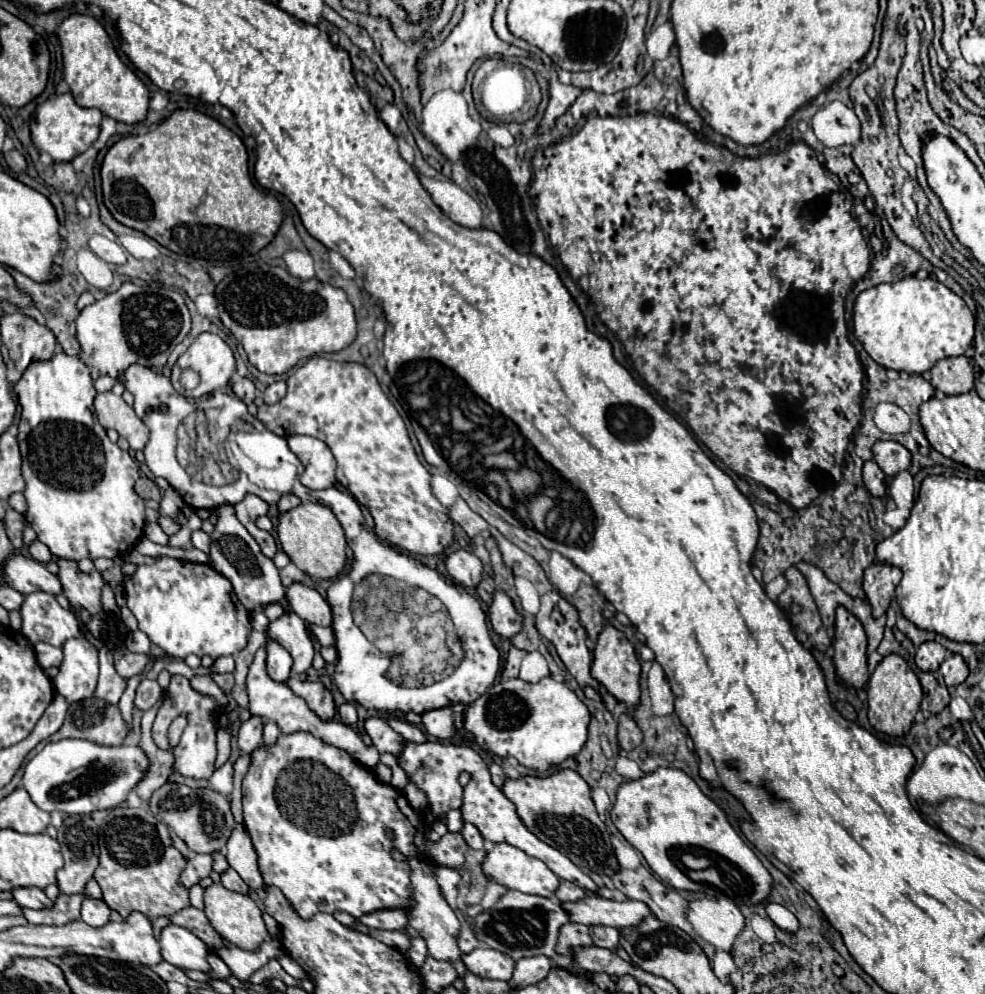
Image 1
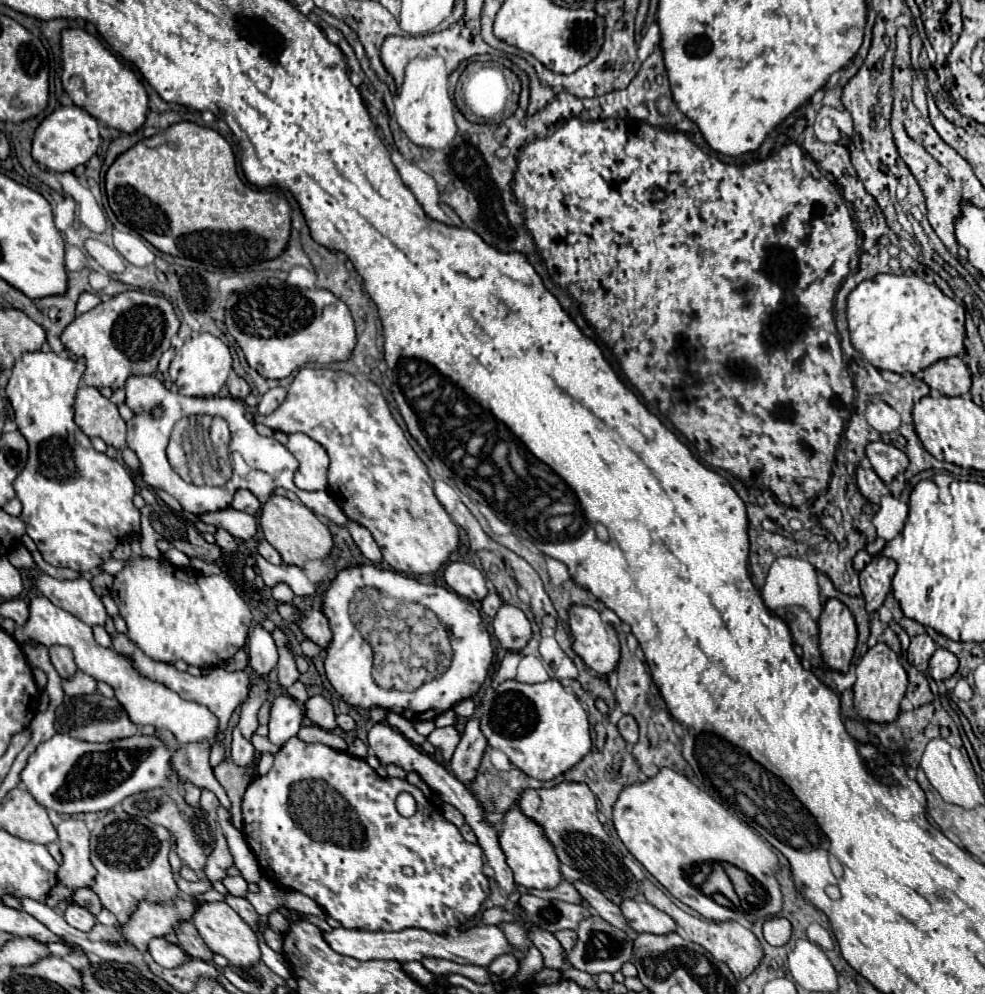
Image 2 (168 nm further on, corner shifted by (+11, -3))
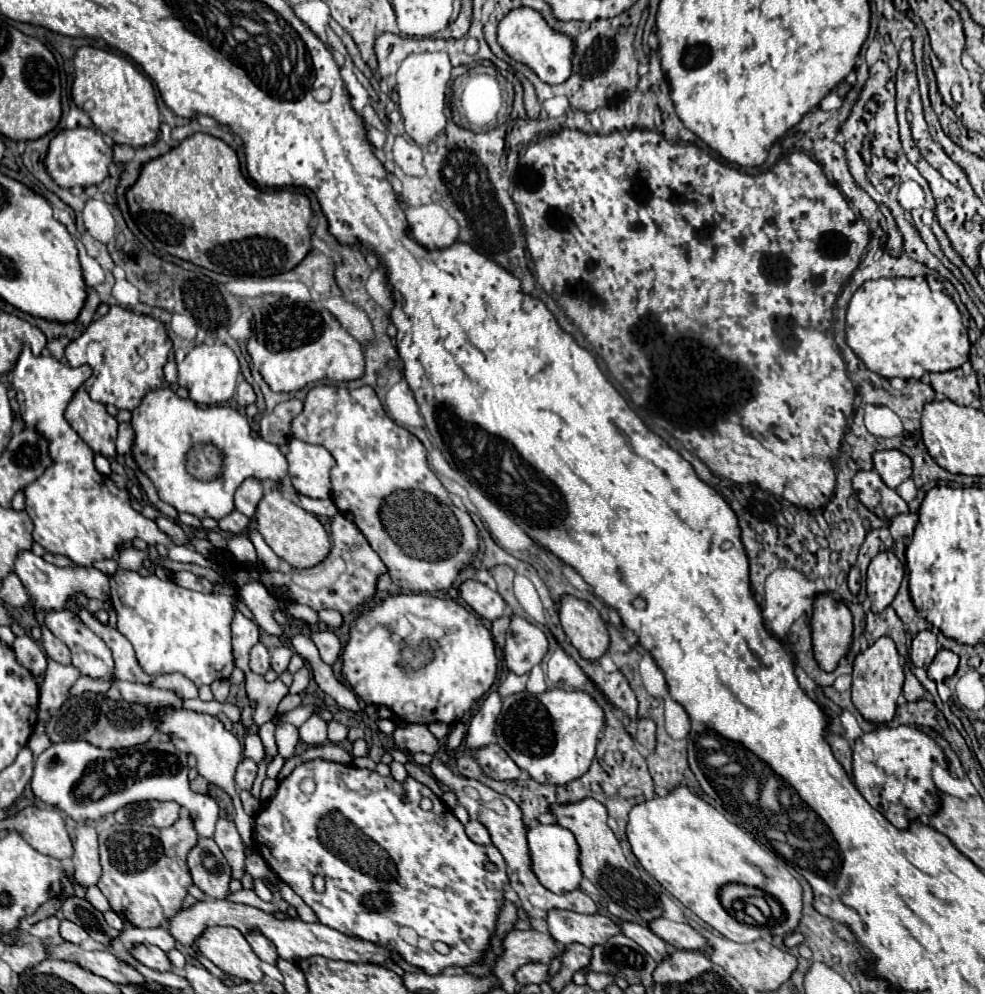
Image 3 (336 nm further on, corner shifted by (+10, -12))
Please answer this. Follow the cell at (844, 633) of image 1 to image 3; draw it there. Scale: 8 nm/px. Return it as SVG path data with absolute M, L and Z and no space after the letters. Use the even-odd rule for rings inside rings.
M820 593L814 597L810 629L818 665L824 671L834 671L852 643L850 609L842 601L832 599L828 593Z

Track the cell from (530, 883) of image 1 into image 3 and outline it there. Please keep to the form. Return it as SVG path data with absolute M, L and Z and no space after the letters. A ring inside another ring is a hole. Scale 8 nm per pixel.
M538 825L528 831L528 847L532 857L532 869L538 881L552 893L566 893L580 887L582 869L580 869L580 847L574 835L560 825Z

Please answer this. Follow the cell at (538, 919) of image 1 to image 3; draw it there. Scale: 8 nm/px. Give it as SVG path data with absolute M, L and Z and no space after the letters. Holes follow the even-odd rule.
M552 909L548 911L546 919L550 935L562 943L582 943L586 947L596 947L604 945L608 937L620 935L620 925L600 913L594 915L582 915L576 911L562 911L562 909Z

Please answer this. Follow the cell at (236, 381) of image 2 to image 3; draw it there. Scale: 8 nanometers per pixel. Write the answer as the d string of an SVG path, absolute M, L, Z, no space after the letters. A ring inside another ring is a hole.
M244 379L238 383L236 401L238 401L238 405L242 405L242 407L246 407L246 405L250 405L250 403L256 401L256 393L254 393L252 385L250 385L248 381L244 381Z

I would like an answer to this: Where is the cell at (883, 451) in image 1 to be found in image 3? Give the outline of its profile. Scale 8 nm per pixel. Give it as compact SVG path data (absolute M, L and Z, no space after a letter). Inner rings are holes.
M898 449L876 451L874 469L890 489L896 489L902 481L906 481L912 475L912 461Z

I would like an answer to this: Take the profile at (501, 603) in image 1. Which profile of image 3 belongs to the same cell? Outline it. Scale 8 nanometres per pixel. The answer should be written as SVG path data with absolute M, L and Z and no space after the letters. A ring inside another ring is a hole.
M512 617L506 631L506 665L512 673L530 673L534 665L540 665L548 653L548 639L544 631L526 621L524 617Z

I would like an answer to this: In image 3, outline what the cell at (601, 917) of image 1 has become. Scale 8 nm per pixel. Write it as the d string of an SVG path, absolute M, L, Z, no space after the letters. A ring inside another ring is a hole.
M654 919L650 925L652 933L662 937L668 945L676 949L686 949L686 951L706 951L708 941L702 937L696 929L692 929L688 923L676 923L670 919Z

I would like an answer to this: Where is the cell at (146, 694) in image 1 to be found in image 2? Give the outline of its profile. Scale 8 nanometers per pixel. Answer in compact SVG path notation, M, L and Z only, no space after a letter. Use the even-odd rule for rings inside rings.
M37 596L37 598L31 600L29 618L23 626L15 628L13 636L19 644L35 640L35 642L39 642L47 648L55 646L55 644L71 648L73 654L75 654L77 668L87 672L95 680L101 680L101 682L107 682L109 686L113 686L119 704L123 704L125 712L129 714L129 720L137 726L151 724L155 728L169 728L175 734L179 744L199 742L199 740L205 740L205 738L213 740L217 736L217 718L205 706L201 706L197 702L183 700L177 692L171 692L169 688L163 688L163 684L151 684L151 680L143 680L143 676L139 676L139 672L135 672L135 668L131 668L129 660L125 660L123 656L119 656L117 652L113 652L109 648L99 646L93 640L91 626L83 624L73 614L53 606L43 596Z

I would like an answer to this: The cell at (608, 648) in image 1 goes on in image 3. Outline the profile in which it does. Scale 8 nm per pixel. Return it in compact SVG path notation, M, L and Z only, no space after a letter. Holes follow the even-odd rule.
M564 595L560 599L560 623L584 659L598 661L608 651L606 623L588 601Z

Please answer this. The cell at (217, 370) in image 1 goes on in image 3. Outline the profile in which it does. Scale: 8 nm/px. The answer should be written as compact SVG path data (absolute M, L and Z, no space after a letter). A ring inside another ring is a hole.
M196 345L182 363L178 363L178 385L186 387L190 399L200 405L218 405L232 399L236 391L236 379L240 373L240 363L228 345Z

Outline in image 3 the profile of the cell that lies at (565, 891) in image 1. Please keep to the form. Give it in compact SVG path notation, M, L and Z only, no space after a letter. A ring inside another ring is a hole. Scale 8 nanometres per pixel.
M432 759L430 763L430 769L434 773L434 777L448 785L456 797L458 797L458 803L462 807L466 807L466 811L470 813L470 819L478 819L488 831L490 831L490 837L492 837L492 843L500 849L500 853L504 855L506 863L508 863L508 877L510 877L510 885L512 889L516 891L518 899L520 899L520 907L532 917L532 919L544 919L546 913L550 909L568 909L568 911L576 911L576 913L596 913L598 907L596 903L580 889L576 891L568 891L568 893L562 893L562 895L556 895L548 889L544 889L544 885L540 885L540 881L536 881L536 875L532 873L532 861L528 857L528 841L526 841L526 825L522 821L522 813L520 813L520 807L506 795L500 795L496 793L494 789L486 787L484 783L480 781L474 781L474 779L466 779L466 777L458 777L454 775L440 759Z

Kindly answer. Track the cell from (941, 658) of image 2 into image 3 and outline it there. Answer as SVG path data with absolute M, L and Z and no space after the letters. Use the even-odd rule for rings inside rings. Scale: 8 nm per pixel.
M940 649L932 661L932 665L928 665L928 677L934 679L936 683L952 677L956 673L958 667L958 655L948 651L948 649Z

